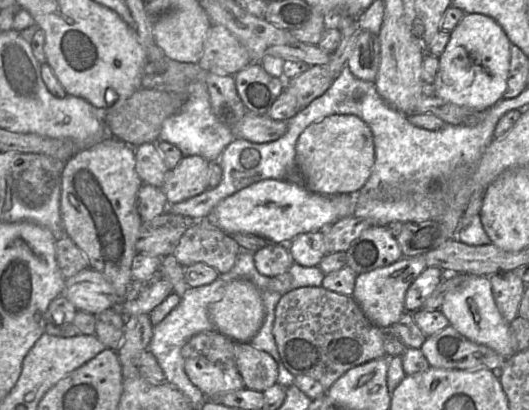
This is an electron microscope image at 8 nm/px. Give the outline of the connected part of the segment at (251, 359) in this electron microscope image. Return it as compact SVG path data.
M235 342L234 356L244 388L263 392L277 383L278 364L265 351L250 343Z

